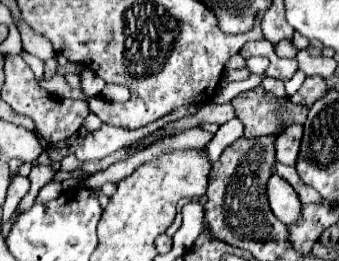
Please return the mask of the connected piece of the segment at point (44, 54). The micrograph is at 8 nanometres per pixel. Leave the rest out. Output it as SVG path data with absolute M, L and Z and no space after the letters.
M20 20L20 34L22 34L22 46L26 52L30 52L32 56L36 56L44 62L56 58L52 44L48 44L48 40L44 40L44 36L36 36L28 26L24 26L24 20Z

